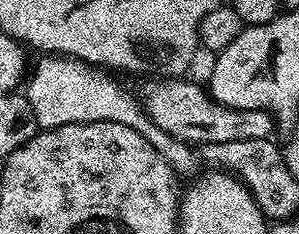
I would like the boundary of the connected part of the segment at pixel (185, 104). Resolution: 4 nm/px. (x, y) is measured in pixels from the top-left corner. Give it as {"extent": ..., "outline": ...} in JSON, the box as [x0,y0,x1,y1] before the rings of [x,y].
{"extent":[138,77,273,144],"outline":[[[187,77],[157,78],[145,81],[145,86],[138,93],[138,101],[145,112],[162,128],[178,140],[189,144],[217,142],[225,144],[234,140],[262,140],[272,138],[273,115],[267,110],[239,110],[215,102],[203,85],[187,82]]]}

